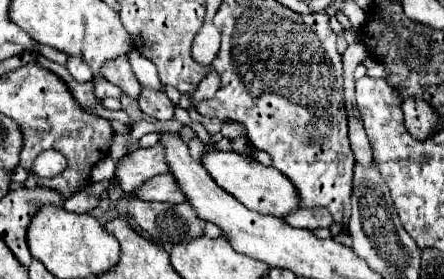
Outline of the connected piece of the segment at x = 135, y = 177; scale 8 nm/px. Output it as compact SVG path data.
M157 143L155 147L149 149L135 149L129 155L121 157L117 161L117 169L115 169L115 179L121 185L121 189L125 193L131 193L133 189L137 189L141 185L141 181L147 181L155 175L167 173L169 167L165 165L165 157L163 157L163 147Z

